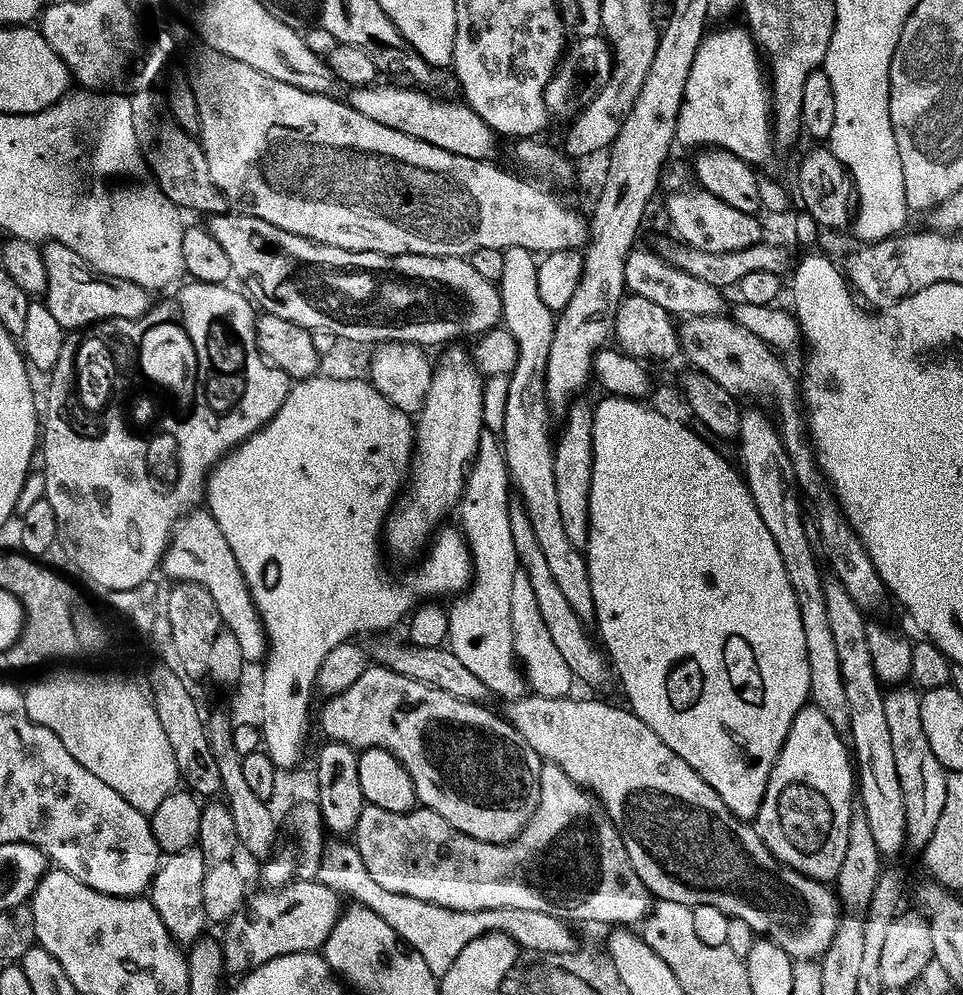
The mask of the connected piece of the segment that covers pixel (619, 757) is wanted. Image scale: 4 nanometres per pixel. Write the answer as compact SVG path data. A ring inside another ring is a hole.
M522 695L507 705L506 719L542 761L557 764L576 784L588 789L600 801L626 846L626 854L638 878L642 878L653 897L689 906L709 904L732 910L736 892L748 900L756 888L755 931L763 939L780 946L793 961L812 962L823 956L840 924L842 905L837 893L827 883L785 868L763 842L757 843L755 864L751 854L740 848L737 825L726 802L722 802L714 789L627 707L619 708L604 700L567 700L564 696L567 695Z

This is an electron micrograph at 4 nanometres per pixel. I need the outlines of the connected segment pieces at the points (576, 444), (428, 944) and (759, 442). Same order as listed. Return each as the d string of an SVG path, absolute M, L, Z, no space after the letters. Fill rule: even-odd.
M573 403L567 409L568 421L564 433L559 433L554 446L554 486L558 490L558 510L562 513L562 526L574 542L583 549L588 542L588 511L592 486L592 413L591 407Z
M332 840L323 847L316 880L324 886L330 886L336 893L347 894L355 903L366 905L374 910L384 922L389 923L400 939L413 951L422 955L437 978L450 968L458 954L468 942L484 933L500 932L516 940L521 949L547 954L566 954L577 951L575 936L565 921L538 910L486 909L484 911L453 911L434 903L424 902L406 895L392 893L378 885L372 879L359 852L353 843L344 840Z
M752 406L749 412L747 409L740 414L738 445L740 444L739 463L742 465L742 475L754 498L754 506L758 506L758 514L762 514L762 522L766 522L766 530L770 530L770 535L778 546L778 554L782 554L786 578L790 578L790 586L794 586L794 598L798 602L802 618L802 630L806 634L806 654L810 662L812 687L811 703L824 711L834 727L844 730L848 727L848 699L838 662L838 646L834 646L834 634L830 634L830 618L826 614L826 580L825 577L820 577L820 566L816 562L818 552L814 547L809 525L808 528L804 525L804 512L800 509L802 496L796 487L794 466L780 437L780 429L767 411L759 412L756 408L759 407Z

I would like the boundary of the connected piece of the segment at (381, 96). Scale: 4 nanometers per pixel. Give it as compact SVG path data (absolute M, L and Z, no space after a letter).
M396 82L377 83L375 86L356 86L346 96L346 102L358 114L366 114L366 118L374 118L374 122L382 122L382 126L390 126L390 130L402 130L402 134L410 134L410 138L418 138L422 142L430 142L430 146L438 146L442 150L450 150L456 156L465 156L475 160L487 160L496 148L497 133L492 131L474 110L463 102L455 104L452 100L435 100L433 93L421 90L416 86L401 86Z

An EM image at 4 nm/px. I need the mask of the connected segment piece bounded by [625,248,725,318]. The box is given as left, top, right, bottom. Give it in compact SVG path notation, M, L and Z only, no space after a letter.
M640 248L630 251L625 262L625 282L627 289L638 297L647 298L650 302L657 303L674 316L682 315L682 318L704 315L721 315L725 310L725 296L721 289L710 286L708 282L685 271L678 270L669 264L661 255L656 255Z

